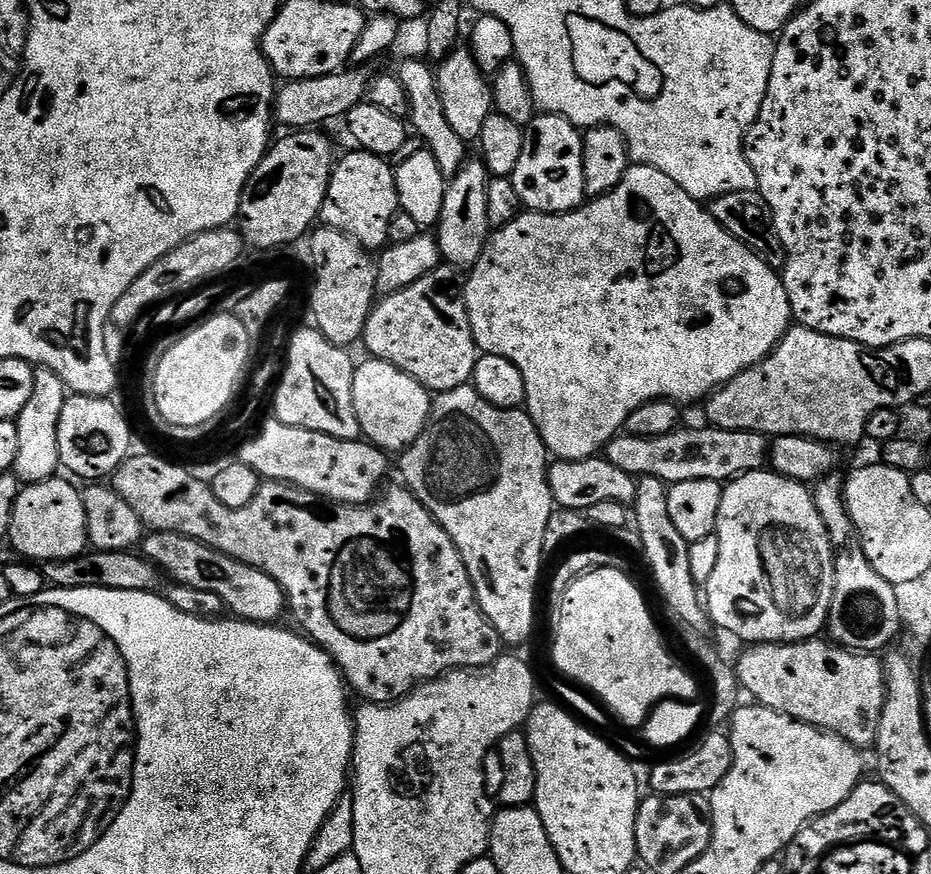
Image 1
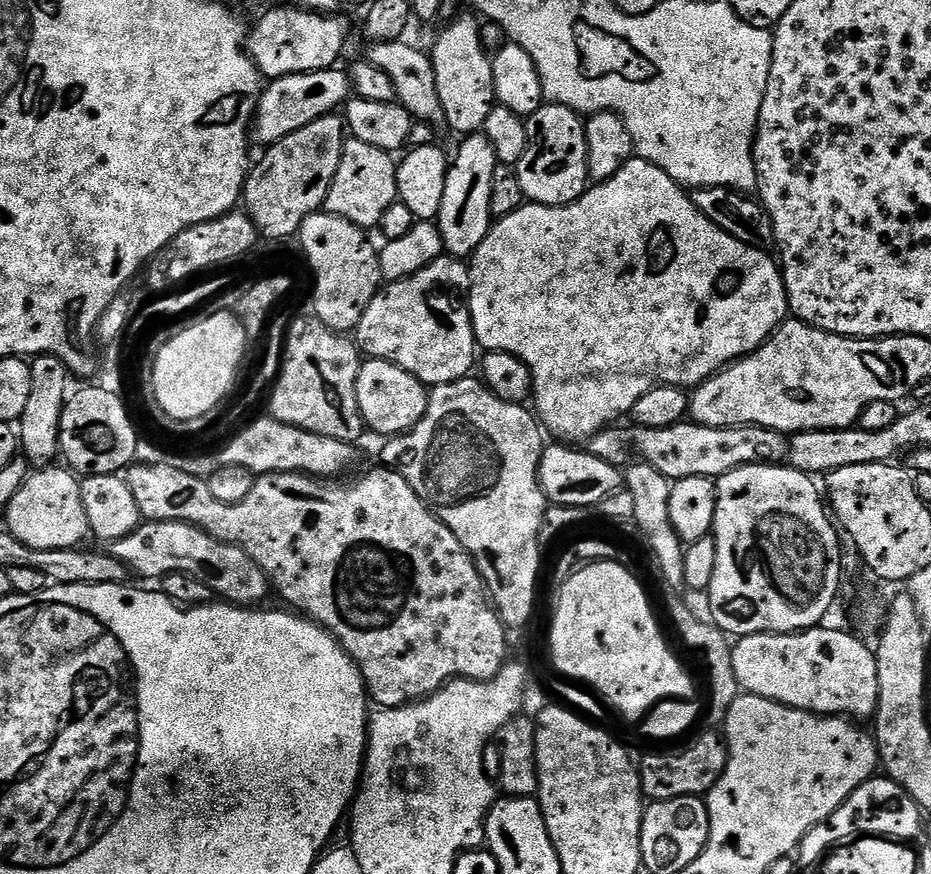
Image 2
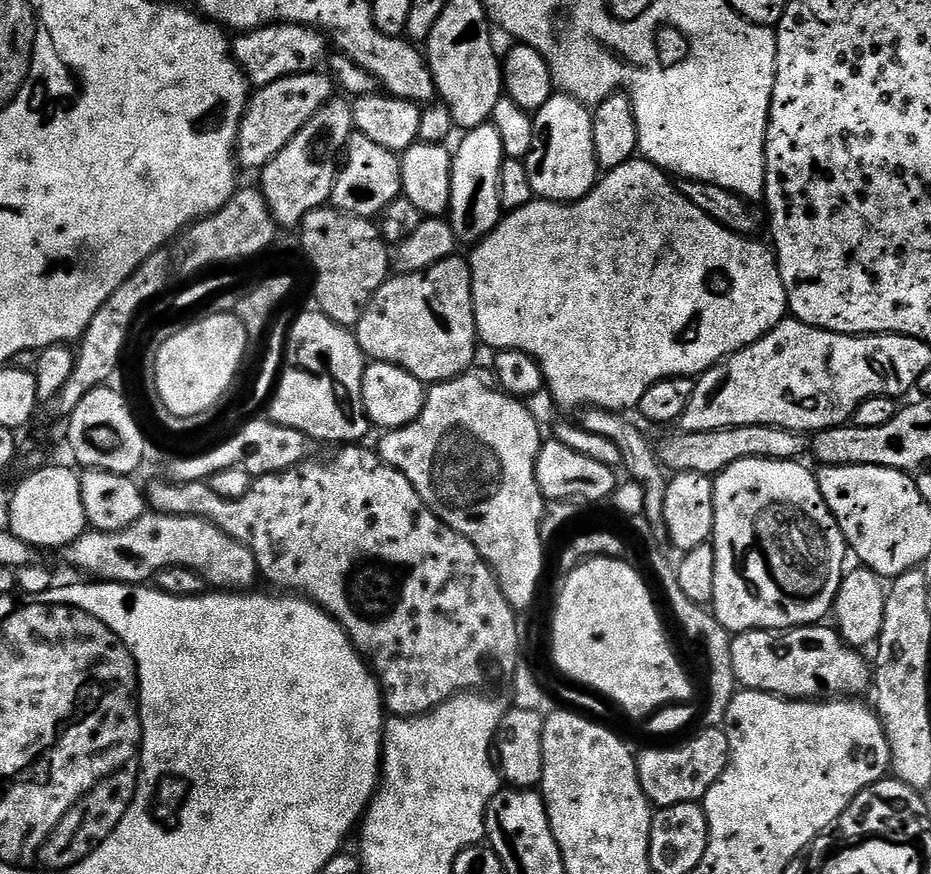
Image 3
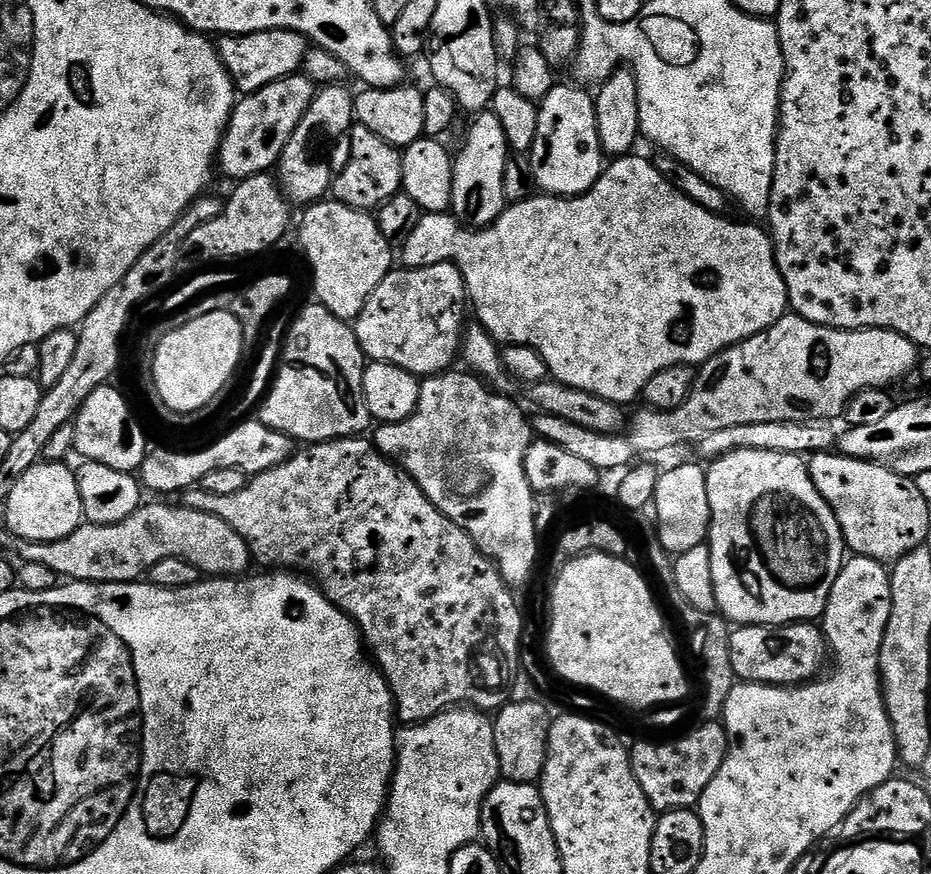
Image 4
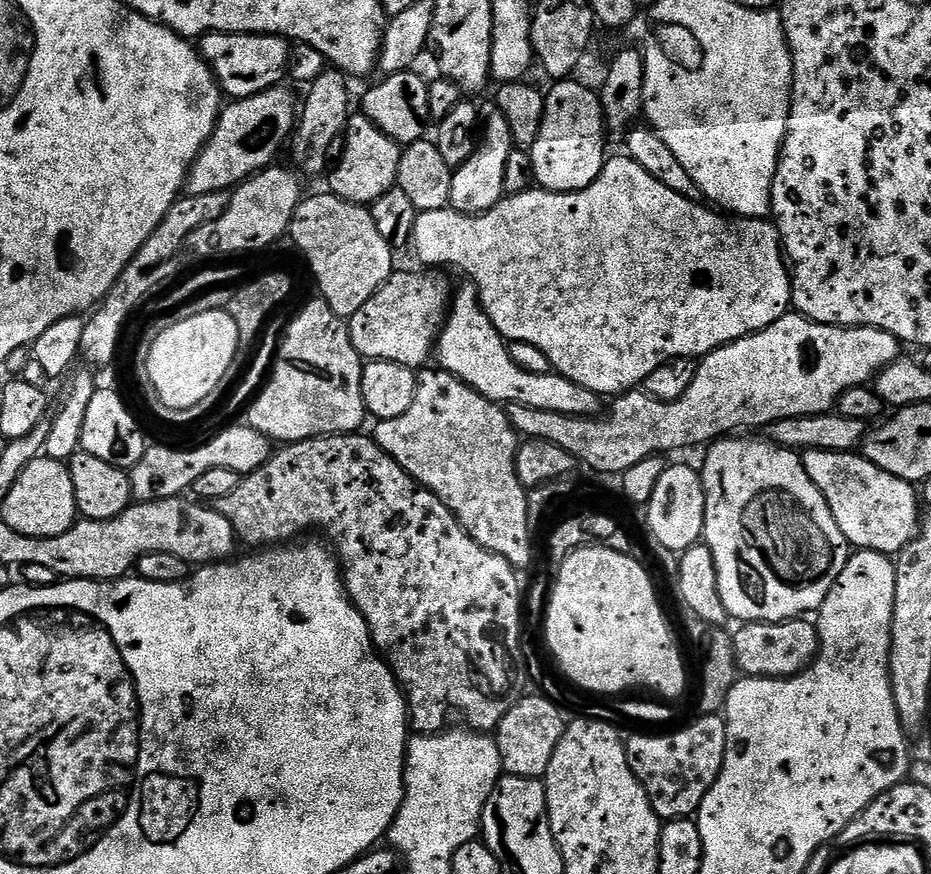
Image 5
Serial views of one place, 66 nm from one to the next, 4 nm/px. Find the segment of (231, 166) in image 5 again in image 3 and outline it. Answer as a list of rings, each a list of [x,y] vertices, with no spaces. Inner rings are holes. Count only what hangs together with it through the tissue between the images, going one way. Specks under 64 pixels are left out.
[[[313,70],[299,76],[283,76],[269,84],[257,87],[251,93],[247,108],[240,118],[240,129],[236,135],[236,158],[241,169],[264,169],[290,138],[306,126],[308,119],[334,96],[332,77],[319,76]]]

